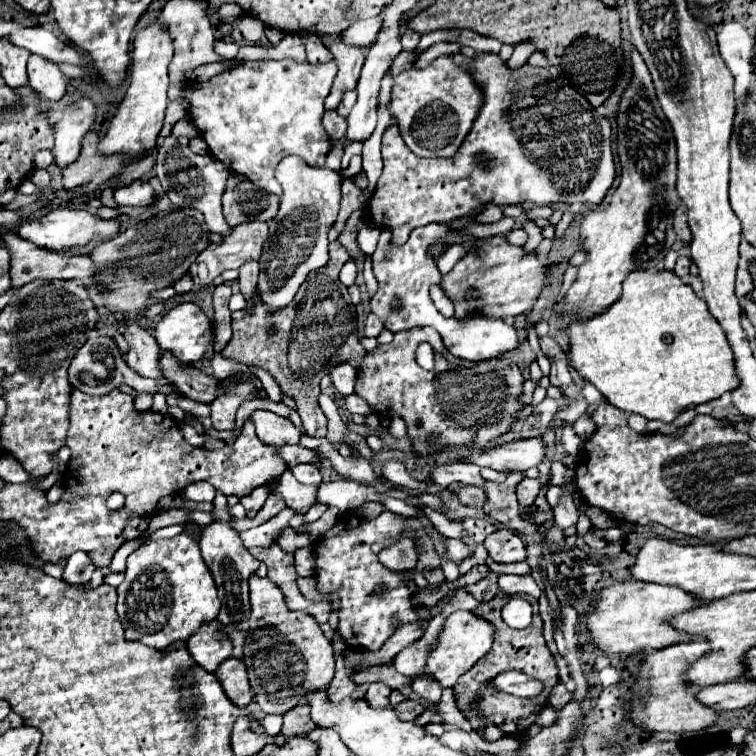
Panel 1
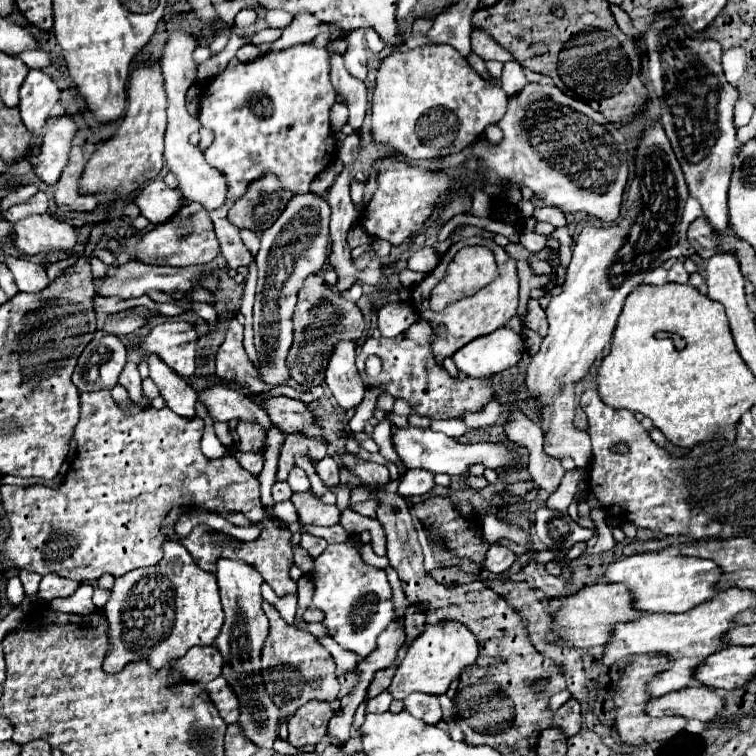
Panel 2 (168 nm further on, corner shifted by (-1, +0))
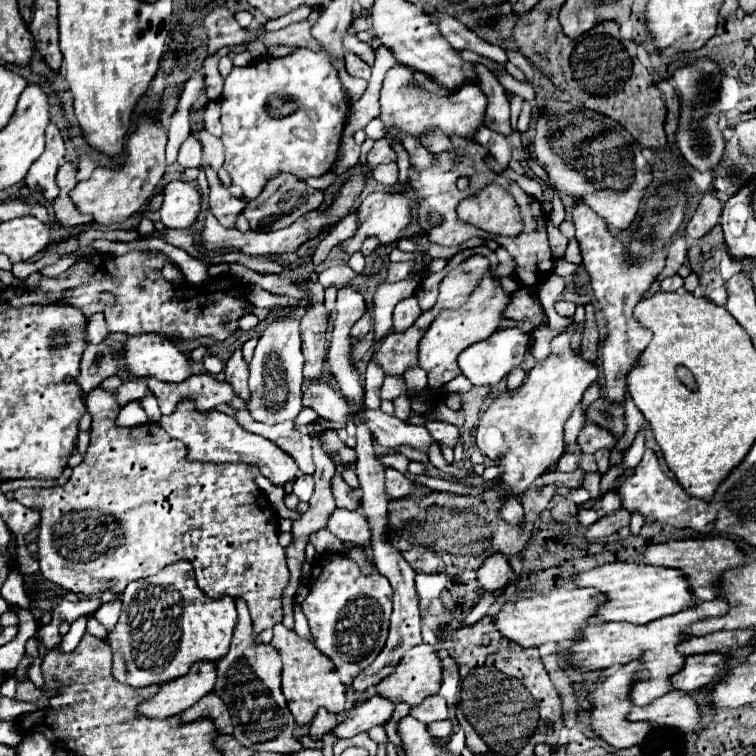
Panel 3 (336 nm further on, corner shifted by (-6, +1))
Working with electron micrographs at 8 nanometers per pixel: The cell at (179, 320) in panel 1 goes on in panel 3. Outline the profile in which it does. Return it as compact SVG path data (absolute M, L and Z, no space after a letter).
M136 334L124 344L126 366L134 376L156 376L162 382L182 382L190 372L190 358L164 334Z

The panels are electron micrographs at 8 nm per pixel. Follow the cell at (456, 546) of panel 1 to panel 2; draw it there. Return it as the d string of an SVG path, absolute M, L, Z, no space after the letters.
M359 543L327 545L327 549L313 559L311 579L315 583L315 595L309 609L325 613L323 625L329 637L333 637L345 651L353 651L359 659L367 657L375 645L377 635L391 623L391 587L383 569L367 565L359 555Z

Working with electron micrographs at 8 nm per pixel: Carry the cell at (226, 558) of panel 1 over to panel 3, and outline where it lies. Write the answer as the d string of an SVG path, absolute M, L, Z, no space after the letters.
M236 598L236 610L238 624L234 628L228 654L218 660L218 682L214 692L228 704L234 722L234 736L240 744L264 752L300 752L304 746L292 738L294 718L280 690L280 652L272 644L262 644L256 640L258 634L254 632L244 598Z

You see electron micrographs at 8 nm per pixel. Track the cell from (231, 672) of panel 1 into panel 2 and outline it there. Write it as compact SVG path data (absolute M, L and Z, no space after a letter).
M217 677L205 685L205 691L209 693L211 701L215 703L221 719L225 723L237 723L237 717L239 717L237 707L239 705L237 705L237 697L235 697L233 689L227 685L227 681L223 677Z

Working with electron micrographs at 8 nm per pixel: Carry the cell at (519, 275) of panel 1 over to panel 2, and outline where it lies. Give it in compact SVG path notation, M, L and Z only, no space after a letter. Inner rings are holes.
M469 237L469 239L461 239L459 243L453 243L451 249L447 251L447 255L439 261L439 265L421 281L421 291L419 291L419 285L411 291L411 305L415 307L417 315L425 321L429 321L433 327L437 325L445 325L447 333L443 337L435 333L435 337L431 339L431 347L433 347L433 355L453 355L455 351L459 351L463 345L467 345L471 339L477 339L477 337L483 337L483 335L489 335L493 333L495 329L503 327L515 313L517 313L517 301L519 301L519 279L517 279L517 269L515 269L515 259L511 259L503 247L495 245L493 239L483 239L483 237ZM465 245L483 245L483 247L489 247L495 255L495 261L497 261L497 267L499 267L499 275L487 285L483 287L481 291L477 291L473 297L465 297L461 301L455 301L451 303L449 307L445 307L443 311L439 313L433 313L429 309L429 293L431 289L445 277L445 269L449 265L449 259L459 251L463 249Z

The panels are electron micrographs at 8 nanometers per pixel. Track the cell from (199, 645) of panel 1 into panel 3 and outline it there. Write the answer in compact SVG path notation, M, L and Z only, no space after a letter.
M194 662L182 678L174 678L160 686L160 692L140 706L140 714L148 718L168 718L184 712L216 684L216 662Z

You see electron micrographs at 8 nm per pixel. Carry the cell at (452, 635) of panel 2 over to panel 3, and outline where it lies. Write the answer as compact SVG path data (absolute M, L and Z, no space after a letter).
M420 644L402 656L396 670L376 686L376 692L382 694L384 698L390 698L396 704L406 702L410 706L416 706L426 696L438 694L438 690L442 686L442 664L440 662L442 660L440 660L438 652L430 644Z

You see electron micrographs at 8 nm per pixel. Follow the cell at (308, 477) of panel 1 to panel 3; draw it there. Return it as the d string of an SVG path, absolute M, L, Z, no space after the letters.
M308 474L298 476L298 478L294 480L294 494L296 494L300 500L308 502L308 500L312 498L312 494L314 494L314 480L312 480L312 476L308 476Z

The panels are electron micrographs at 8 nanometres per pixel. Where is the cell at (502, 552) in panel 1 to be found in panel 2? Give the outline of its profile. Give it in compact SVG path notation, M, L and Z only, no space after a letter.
M495 543L495 545L491 545L489 551L485 553L483 567L485 567L487 571L499 575L499 573L507 571L507 569L513 565L513 561L515 561L515 555L513 555L509 549L505 549L503 545Z

